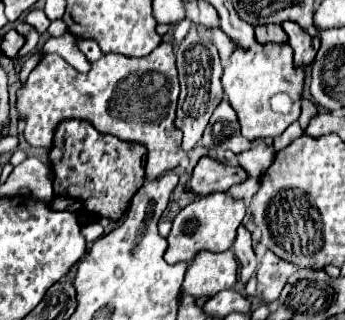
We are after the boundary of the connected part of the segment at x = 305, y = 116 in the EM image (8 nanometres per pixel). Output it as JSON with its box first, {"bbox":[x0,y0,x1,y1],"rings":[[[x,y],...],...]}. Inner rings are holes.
{"bbox":[299,97,319,129],"rings":[[[301,97],[301,117],[299,117],[299,125],[301,125],[303,129],[307,129],[309,121],[311,121],[317,113],[319,113],[319,107],[317,107],[313,101]]]}

